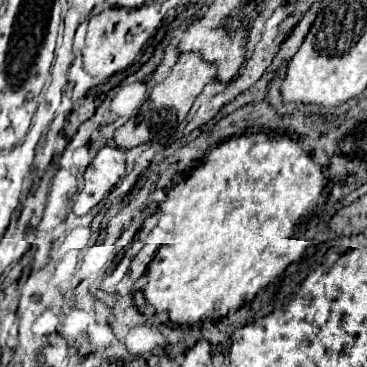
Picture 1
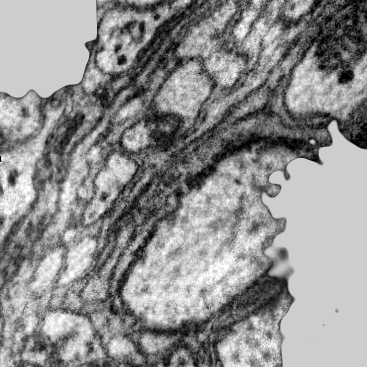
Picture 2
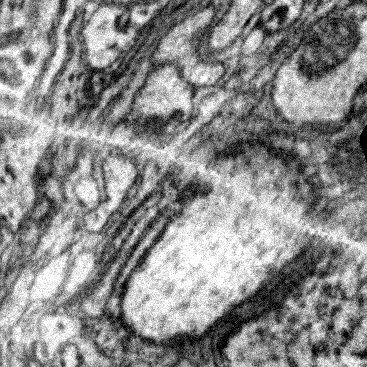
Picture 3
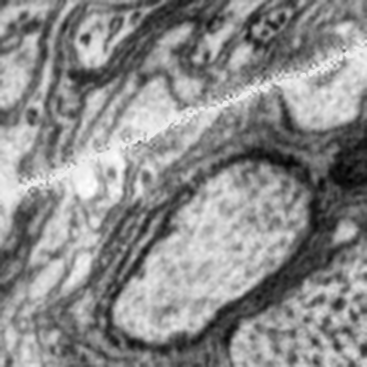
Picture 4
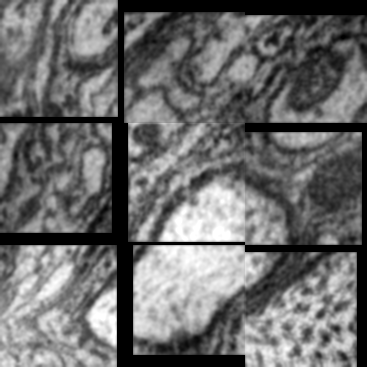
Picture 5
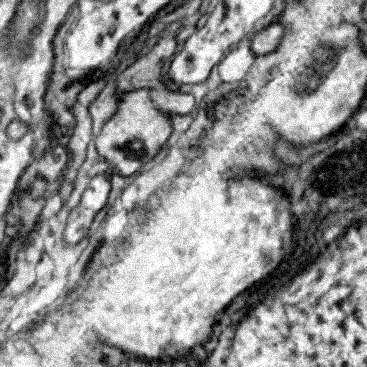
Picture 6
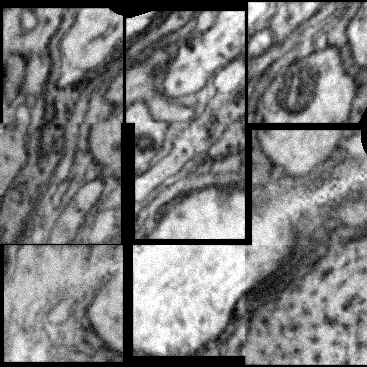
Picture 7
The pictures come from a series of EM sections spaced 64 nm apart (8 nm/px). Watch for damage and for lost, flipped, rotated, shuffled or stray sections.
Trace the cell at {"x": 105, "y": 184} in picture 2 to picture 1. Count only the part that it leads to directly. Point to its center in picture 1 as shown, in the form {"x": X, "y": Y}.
{"x": 109, "y": 168}

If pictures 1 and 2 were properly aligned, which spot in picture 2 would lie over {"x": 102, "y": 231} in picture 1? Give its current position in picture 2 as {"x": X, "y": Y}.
{"x": 116, "y": 233}

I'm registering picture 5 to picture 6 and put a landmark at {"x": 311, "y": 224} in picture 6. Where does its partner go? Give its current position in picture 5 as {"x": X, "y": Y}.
{"x": 300, "y": 240}

